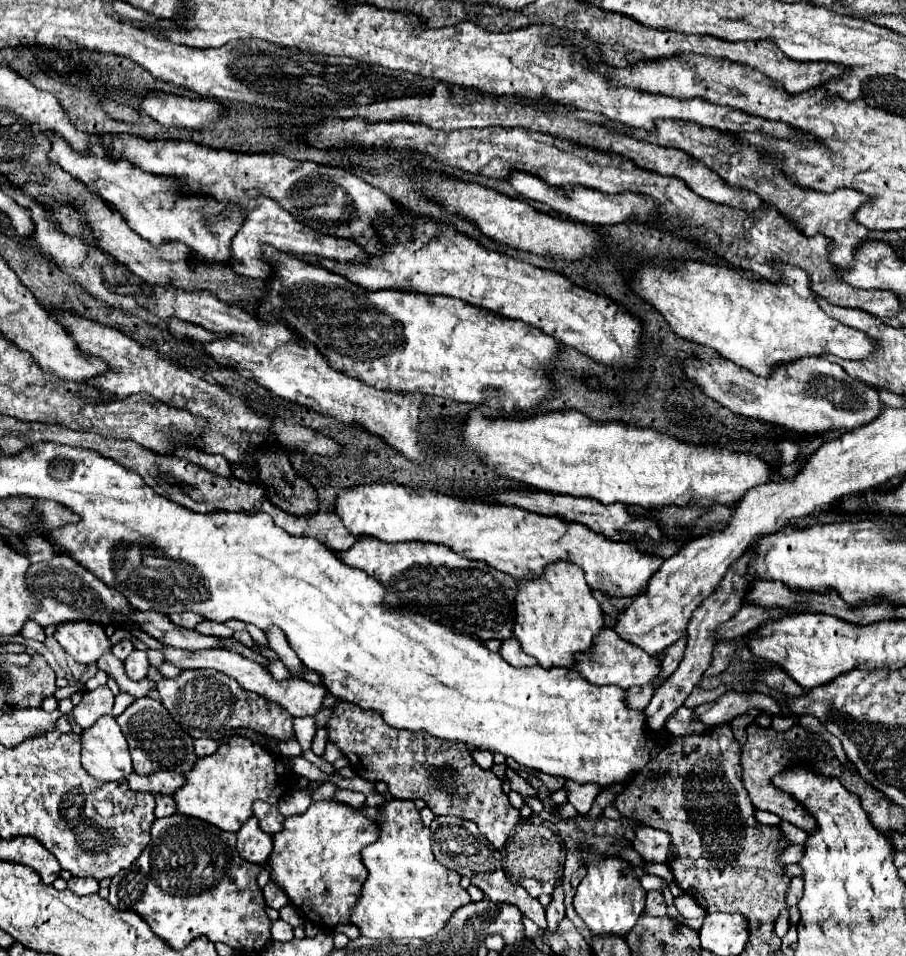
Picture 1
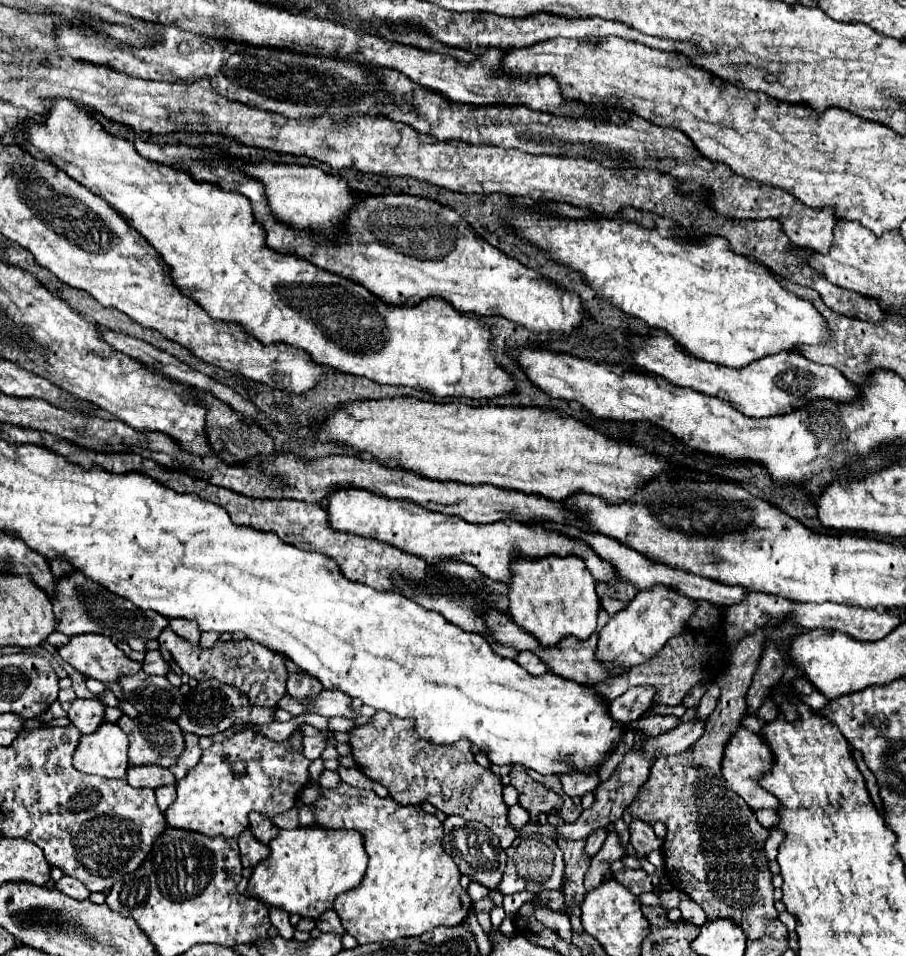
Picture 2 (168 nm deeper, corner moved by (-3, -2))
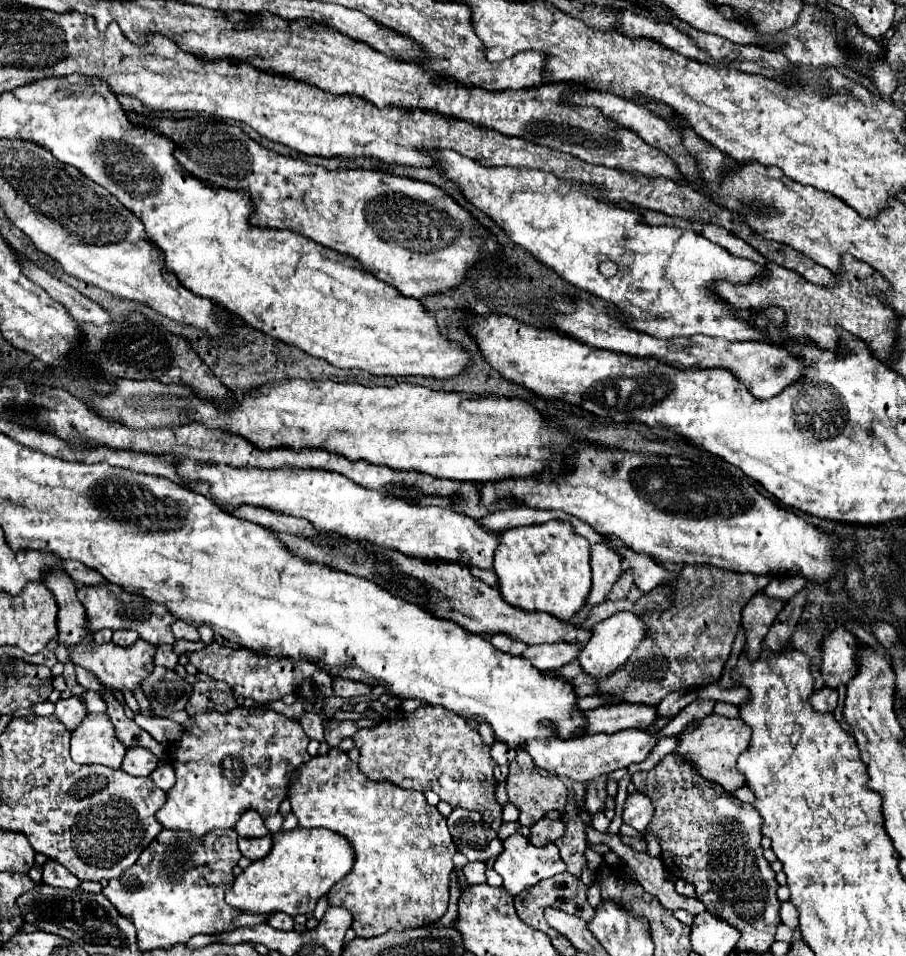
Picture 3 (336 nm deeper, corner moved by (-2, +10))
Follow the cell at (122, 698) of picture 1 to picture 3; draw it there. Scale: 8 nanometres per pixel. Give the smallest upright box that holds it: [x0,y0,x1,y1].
[79,692,105,712]

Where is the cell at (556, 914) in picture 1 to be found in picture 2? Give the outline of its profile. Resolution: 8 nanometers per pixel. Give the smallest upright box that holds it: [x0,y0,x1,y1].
[584,830,606,858]

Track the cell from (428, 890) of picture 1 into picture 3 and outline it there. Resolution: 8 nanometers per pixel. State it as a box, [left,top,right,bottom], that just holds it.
[287,748,457,938]

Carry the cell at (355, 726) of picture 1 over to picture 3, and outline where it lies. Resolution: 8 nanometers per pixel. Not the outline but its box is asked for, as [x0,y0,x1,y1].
[355,706,501,828]

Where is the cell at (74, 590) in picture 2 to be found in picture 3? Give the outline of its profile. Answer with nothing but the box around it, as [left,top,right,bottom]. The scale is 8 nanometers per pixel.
[77,586,175,646]

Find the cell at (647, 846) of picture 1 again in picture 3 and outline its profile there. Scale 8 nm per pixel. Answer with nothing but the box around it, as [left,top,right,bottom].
[623,792,653,832]

